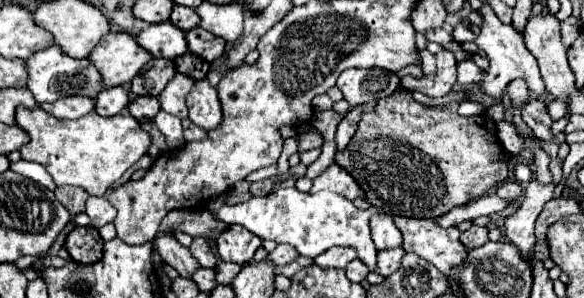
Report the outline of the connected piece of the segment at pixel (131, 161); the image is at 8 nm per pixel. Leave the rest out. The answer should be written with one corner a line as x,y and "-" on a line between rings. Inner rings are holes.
18,106
16,124
30,134
30,142
20,148
24,160
42,164
58,186
78,186
92,196
104,196
150,148
150,134
128,112
112,118
88,114
78,120
58,120
40,106
32,110

